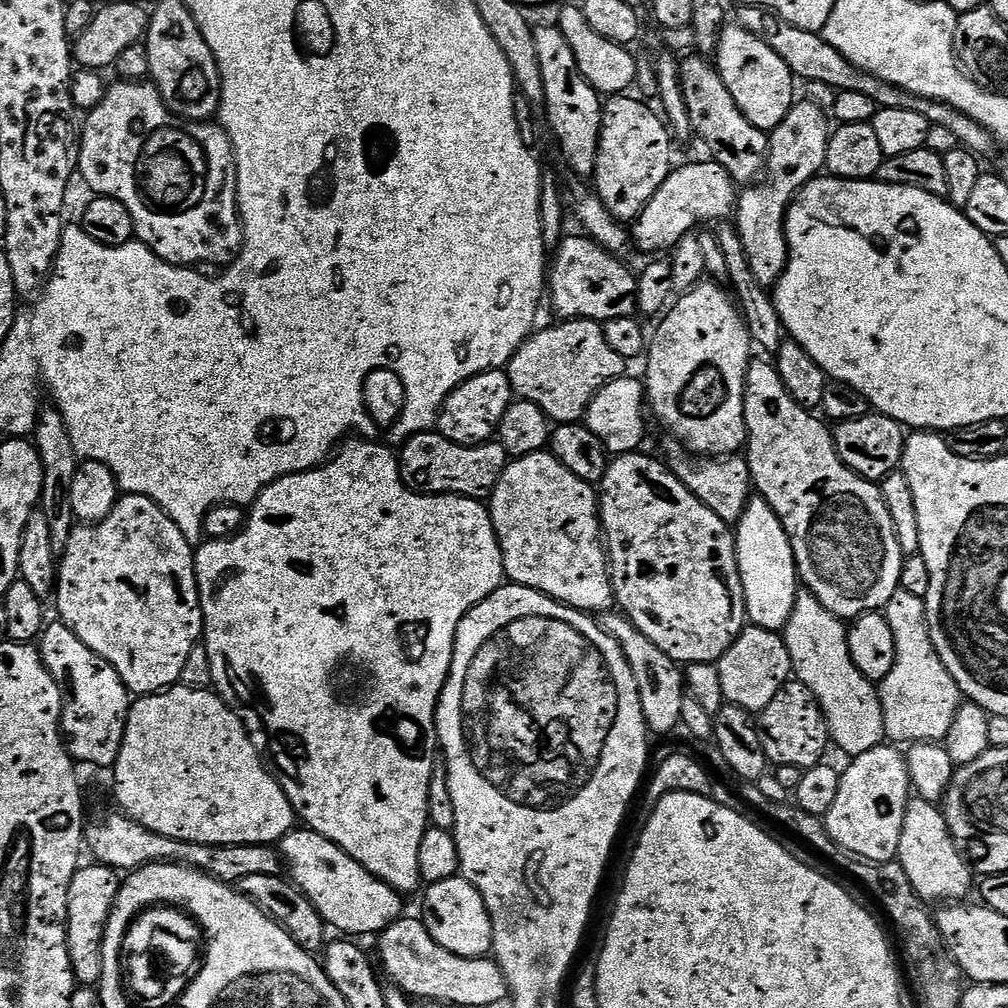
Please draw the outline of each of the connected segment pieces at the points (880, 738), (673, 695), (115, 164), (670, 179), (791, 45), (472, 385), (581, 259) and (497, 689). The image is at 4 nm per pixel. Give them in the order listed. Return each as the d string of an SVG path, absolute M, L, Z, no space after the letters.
M800 590L797 591L794 610L782 635L795 679L812 691L820 709L824 711L831 743L835 747L837 744L848 758L883 745L885 738L880 693L877 685L867 680L858 666L854 666L854 658L850 658L845 621L830 614L830 610L826 610L826 606L822 606L812 592Z
M609 610L599 617L600 628L612 635L620 644L622 654L638 682L638 698L642 702L642 714L648 723L649 733L672 732L681 727L682 702L686 695L684 674L681 665L671 660L646 634L642 634L632 625L627 616L616 610Z
M120 80L116 84L109 83L104 90L104 97L102 102L98 102L98 106L94 106L87 113L88 116L83 117L82 131L80 132L80 167L78 169L79 175L84 175L84 180L93 188L93 193L96 196L109 196L118 202L122 202L122 206L126 206L126 210L130 210L130 218L134 218L134 226L136 227L135 239L144 244L152 252L153 257L157 261L165 264L175 264L177 266L204 266L200 264L220 264L219 266L227 266L235 260L236 255L240 252L240 248L244 244L244 225L240 222L240 203L236 200L236 153L232 151L232 143L230 138L224 133L223 128L216 122L197 122L195 120L182 120L180 117L175 116L170 109L164 105L163 98L160 97L160 92L156 89L155 84L151 82L133 82L131 80Z
M705 159L705 164L684 164L673 167L672 173L658 186L658 194L650 198L646 210L631 225L630 240L644 252L664 254L683 236L699 229L703 220L716 220L720 212L731 213L738 199L738 185L731 174L716 163Z
M759 6L741 8L738 24L756 35L762 42L766 42L771 50L774 50L775 54L778 54L779 58L786 62L797 81L825 83L826 86L835 89L836 92L858 90L858 94L866 94L866 98L874 98L874 102L879 107L914 110L918 114L922 114L928 120L929 125L941 124L946 126L946 130L952 131L954 138L958 138L960 145L970 152L985 154L984 152L994 148L994 139L988 129L971 120L966 114L954 110L954 106L915 96L898 86L882 82L877 76L871 76L868 72L858 70L850 61L842 58L842 54L838 54L838 50L834 50L834 46L830 46L830 42L826 42L821 33L802 30L798 26L783 20L777 12L771 12L768 8L760 8Z
M493 370L472 376L457 386L444 399L434 428L441 436L450 438L450 442L459 444L486 444L499 433L502 414L511 406L514 399L512 384L507 371Z
M586 234L565 235L555 248L546 272L546 296L552 299L552 308L565 320L595 320L603 322L614 318L636 316L635 271L631 272L613 253L595 244Z
M571 615L560 620L560 616L516 616L516 620L508 620L507 626L500 624L500 632L492 632L476 652L472 652L472 660L468 660L468 668L464 668L464 685L462 685L462 702L460 704L460 736L464 736L464 752L468 755L468 764L480 780L490 782L494 786L496 796L504 796L508 804L515 808L524 808L524 812L560 812L560 808L568 808L572 800L584 796L584 788L596 781L596 772L600 772L600 764L604 764L604 748L608 748L608 740L612 740L612 728L616 728L616 720L620 720L620 684L616 684L616 672L612 672L612 664L608 664L608 656L604 656L604 648L599 635L594 631L587 632Z

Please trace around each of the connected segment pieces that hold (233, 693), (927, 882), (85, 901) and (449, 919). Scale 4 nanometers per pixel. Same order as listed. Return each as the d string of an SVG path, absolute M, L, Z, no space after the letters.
M348 438L339 445L338 451L327 462L318 468L311 468L309 472L299 472L278 478L266 490L262 490L256 496L254 503L247 509L244 527L235 536L228 536L225 540L205 539L203 543L195 549L196 553L196 581L200 591L200 605L204 615L204 634L202 637L202 647L210 658L210 670L212 671L212 683L215 691L224 701L233 706L245 704L248 708L256 711L258 719L264 723L264 728L268 731L268 752L272 755L271 763L276 763L275 771L286 798L290 798L290 806L295 810L299 823L312 829L312 831L322 834L330 842L337 844L350 858L354 858L370 874L374 874L382 882L386 882L394 891L401 894L408 892L419 893L422 888L420 871L418 870L418 846L422 846L424 832L429 828L428 822L428 795L430 794L430 774L434 770L434 758L438 755L438 741L436 739L436 707L440 701L440 695L444 689L444 683L448 680L448 671L452 665L452 655L454 654L454 638L458 630L458 622L471 608L478 606L494 590L498 590L500 585L505 583L504 559L500 543L496 537L496 531L492 525L492 514L487 503L472 500L468 496L433 496L422 492L413 492L412 489L404 485L404 479L400 476L400 461L397 453L387 443L363 438Z
M919 798L908 801L906 818L902 822L902 838L898 842L898 863L906 870L910 886L925 902L960 902L974 888L974 873L964 853L954 842L943 811L937 805Z
M99 862L91 863L77 868L68 895L68 953L72 972L80 986L99 985L102 978L102 942L114 898L118 898L122 883L121 873L117 869L108 868Z
M463 876L446 878L446 882L429 884L423 889L424 913L422 919L430 938L450 954L466 958L484 958L492 950L492 923L482 894Z

